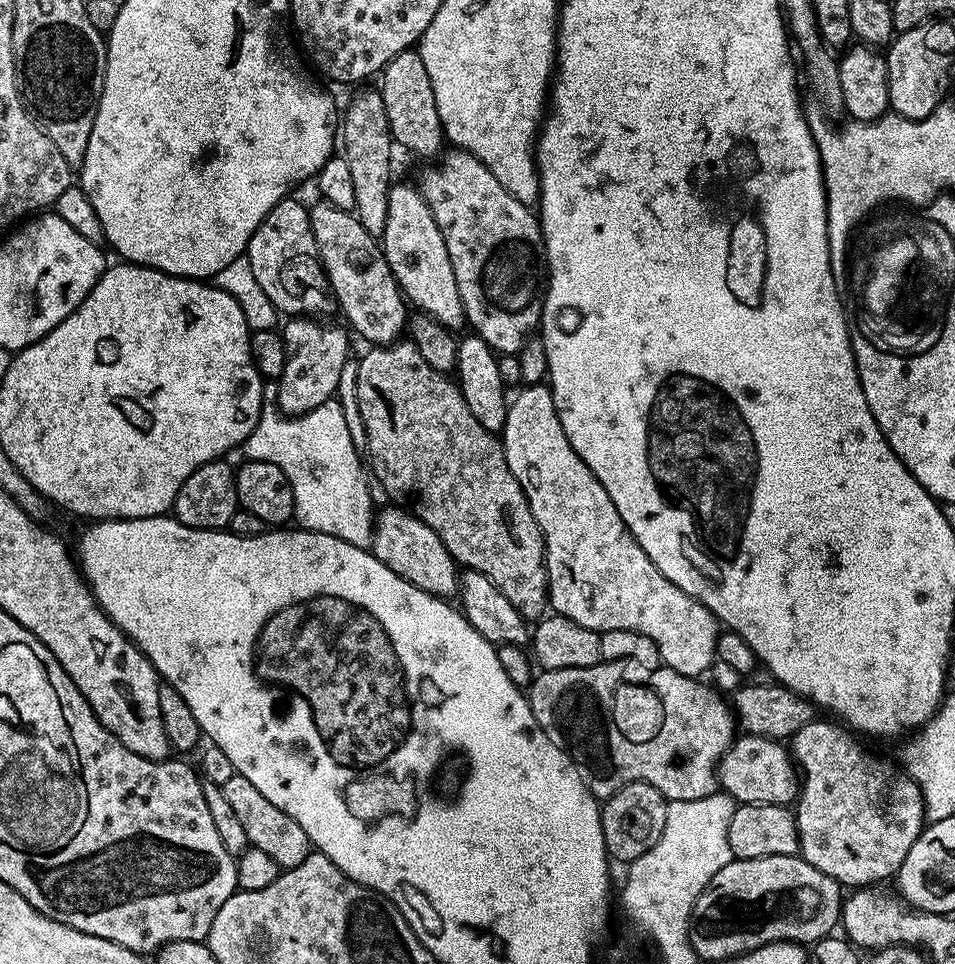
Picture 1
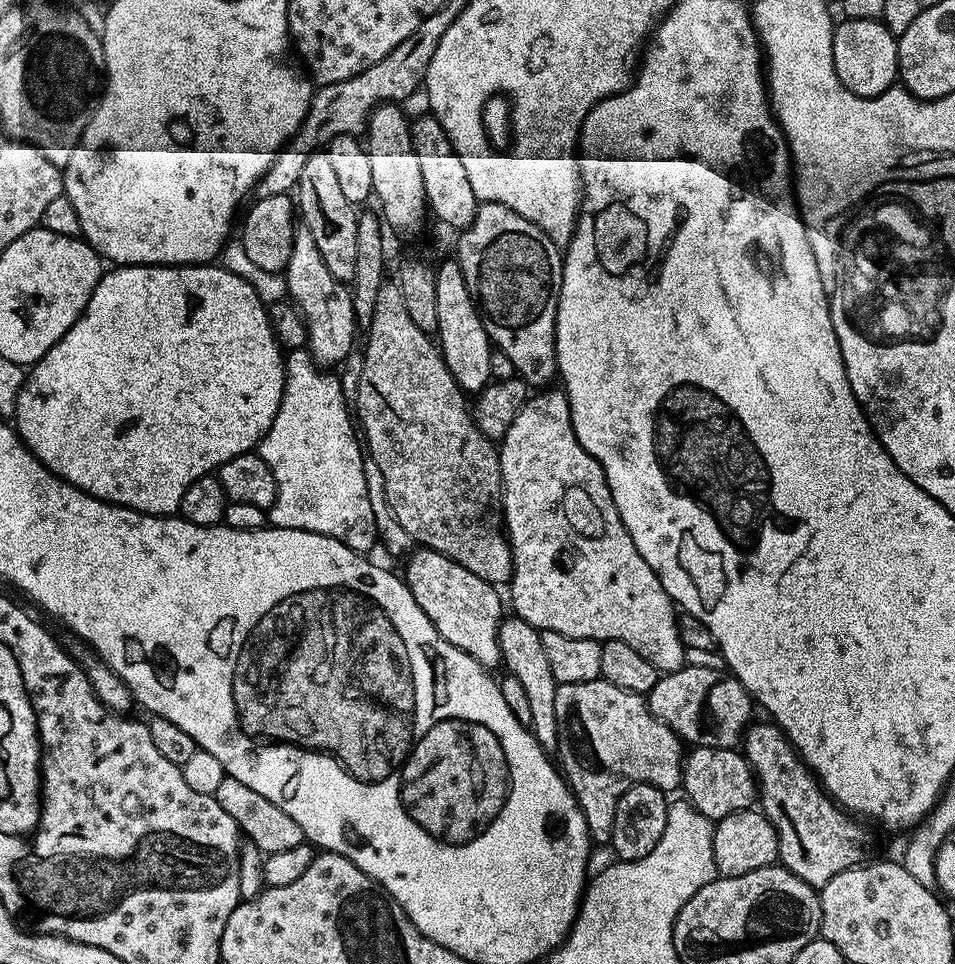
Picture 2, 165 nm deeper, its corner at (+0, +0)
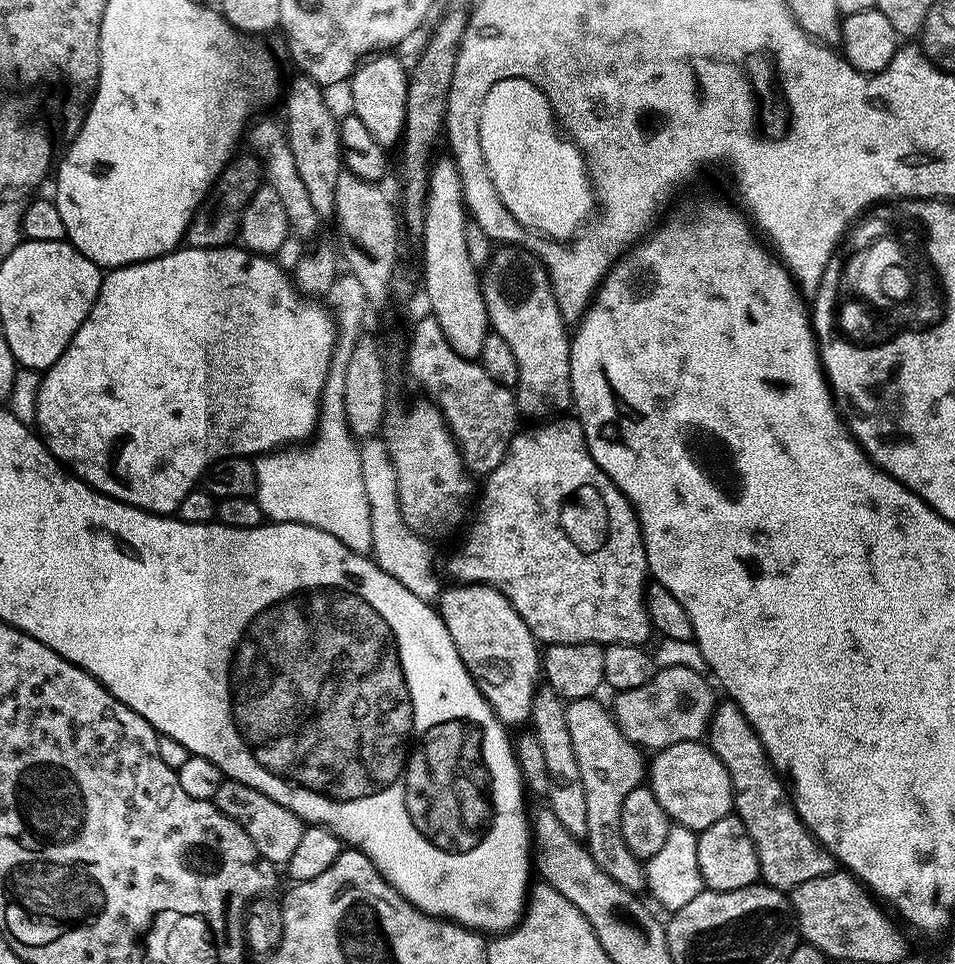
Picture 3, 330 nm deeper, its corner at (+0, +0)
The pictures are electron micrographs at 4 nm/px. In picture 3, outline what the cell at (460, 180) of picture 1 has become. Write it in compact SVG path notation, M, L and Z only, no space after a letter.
M500 246L482 272L480 285L491 331L502 334L518 358L518 383L514 389L521 417L544 422L573 407L570 382L570 332L558 310L548 267L535 252L523 246Z

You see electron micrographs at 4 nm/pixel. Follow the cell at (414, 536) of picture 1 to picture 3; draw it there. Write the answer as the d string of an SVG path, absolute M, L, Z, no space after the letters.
M453 583L451 587L445 587L441 591L438 611L446 630L450 630L450 638L466 670L472 675L472 681L476 683L478 690L484 695L486 702L492 707L501 724L505 726L527 725L532 714L536 689L542 680L542 652L538 647L536 637L532 635L532 631L528 629L526 622L518 614L518 610L514 610L511 602L498 589L481 583Z

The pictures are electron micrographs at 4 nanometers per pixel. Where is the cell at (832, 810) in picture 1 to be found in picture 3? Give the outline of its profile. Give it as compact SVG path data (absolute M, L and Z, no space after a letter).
M721 699L712 711L706 743L714 750L714 754L718 754L722 766L726 766L730 774L734 812L744 823L754 842L760 880L772 888L777 888L779 892L788 894L793 888L802 886L802 882L810 882L810 878L822 878L834 871L832 856L800 821L800 815L796 813L793 797L785 781L768 761L758 734L732 700Z

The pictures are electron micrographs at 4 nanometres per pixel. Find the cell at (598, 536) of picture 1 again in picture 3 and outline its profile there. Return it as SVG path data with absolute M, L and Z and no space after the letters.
M564 414L559 418L549 419L547 422L528 426L525 430L517 431L512 437L508 452L502 458L502 462L494 471L487 473L485 484L482 484L482 495L478 500L478 507L474 512L474 519L467 529L468 537L464 545L448 560L448 572L451 578L458 584L488 584L498 589L500 593L518 610L520 617L526 622L526 626L537 641L545 645L550 644L598 644L607 646L610 644L638 644L647 645L648 636L653 635L652 623L648 617L648 611L644 605L644 589L650 580L648 571L648 559L644 549L644 539L640 533L640 519L636 517L636 509L632 503L620 493L620 488L608 475L594 462L594 458L588 449L588 443L584 437L584 431L579 419L572 414Z

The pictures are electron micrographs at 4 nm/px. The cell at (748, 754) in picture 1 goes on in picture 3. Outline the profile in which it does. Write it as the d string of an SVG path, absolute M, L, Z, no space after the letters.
M700 740L678 742L659 749L646 768L646 784L673 825L700 833L721 818L733 815L734 793L726 766L707 743Z

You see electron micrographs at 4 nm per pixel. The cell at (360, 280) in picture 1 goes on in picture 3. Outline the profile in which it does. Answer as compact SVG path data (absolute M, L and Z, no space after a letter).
M297 75L296 81L283 93L284 96L284 118L286 133L290 151L294 154L295 165L298 166L299 177L302 178L308 193L310 194L311 205L322 218L335 217L334 190L338 187L338 174L342 170L342 157L340 155L340 121L337 113L332 113L328 100L324 97L325 89L315 84L309 76Z

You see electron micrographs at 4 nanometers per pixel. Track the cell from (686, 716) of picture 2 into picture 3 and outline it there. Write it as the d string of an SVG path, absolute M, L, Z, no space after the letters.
M686 666L660 668L646 686L615 693L616 701L610 704L612 717L622 734L641 750L659 750L678 742L700 740L708 731L712 711L718 703L718 696L712 693L707 679L705 673Z

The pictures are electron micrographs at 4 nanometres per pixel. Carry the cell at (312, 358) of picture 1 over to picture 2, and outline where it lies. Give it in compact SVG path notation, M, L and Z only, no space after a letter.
M303 224L296 227L294 245L291 246L290 261L285 268L284 277L288 296L304 319L308 331L306 347L311 352L312 359L325 370L335 369L335 364L336 367L343 365L354 350L355 344L352 343L356 340L356 332L358 333L351 289L330 274L315 245L313 234Z

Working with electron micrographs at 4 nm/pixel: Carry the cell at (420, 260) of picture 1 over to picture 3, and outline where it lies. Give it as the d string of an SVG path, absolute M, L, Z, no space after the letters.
M373 54L357 67L350 77L352 84L351 111L374 134L374 140L385 150L391 149L391 144L399 145L404 134L404 119L406 118L406 90L408 89L408 72L400 65L396 54Z

